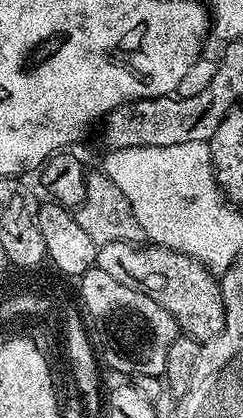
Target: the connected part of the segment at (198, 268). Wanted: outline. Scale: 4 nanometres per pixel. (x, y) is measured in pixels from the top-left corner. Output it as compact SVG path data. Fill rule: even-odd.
M114 240L96 247L96 264L102 272L123 280L141 290L150 300L162 304L176 321L180 334L188 334L195 342L209 342L224 327L224 301L217 275L198 260L177 250L155 244L137 244Z

